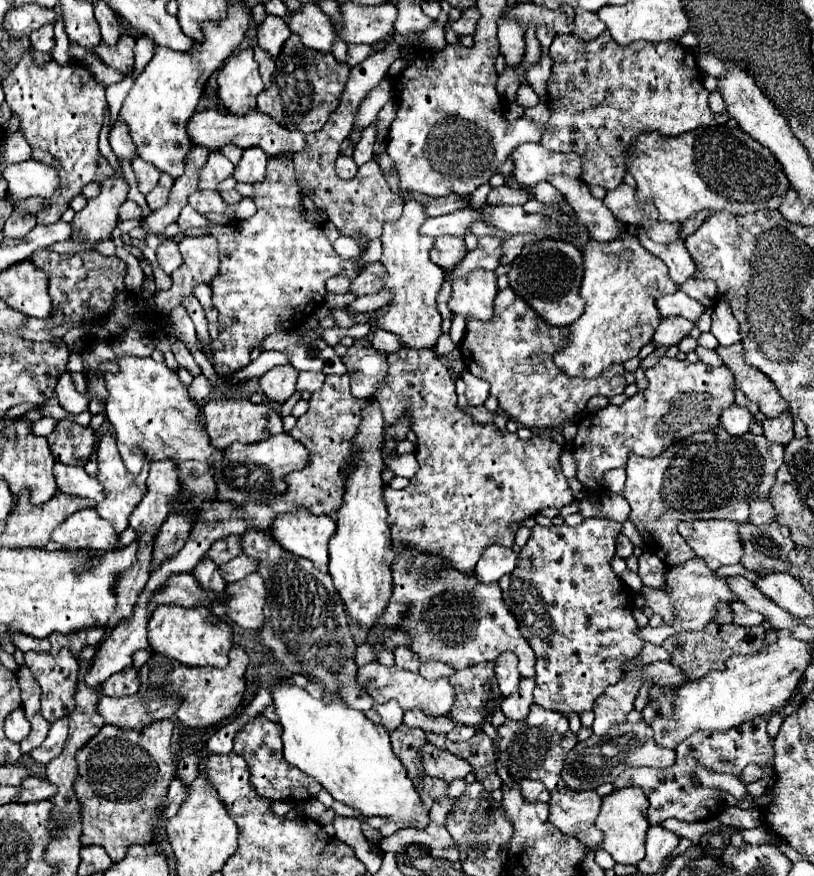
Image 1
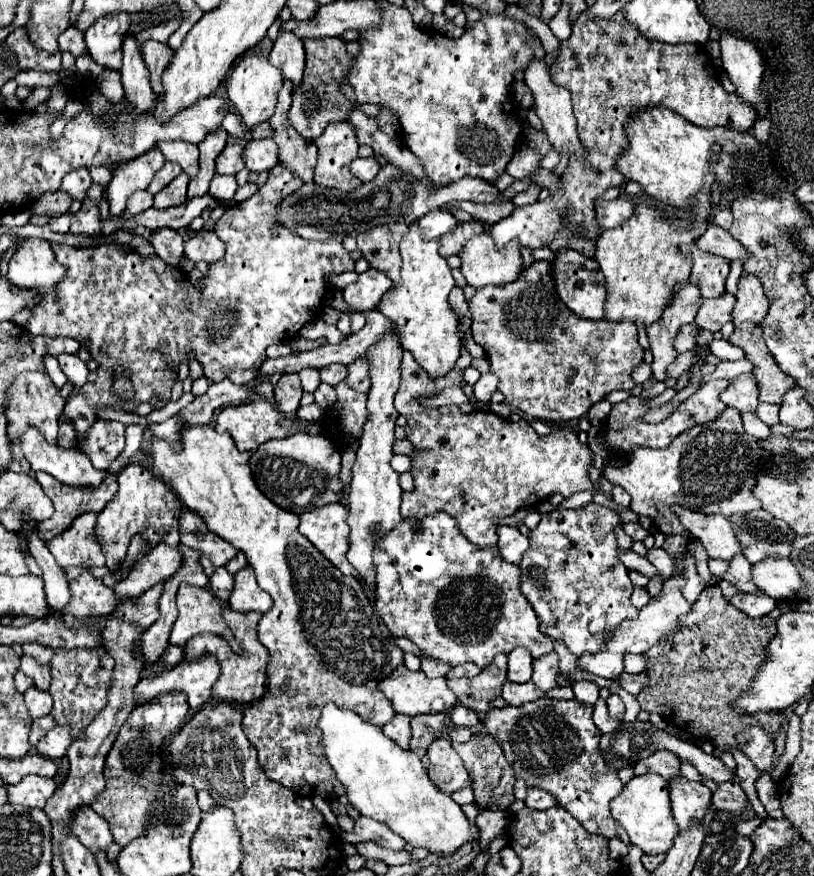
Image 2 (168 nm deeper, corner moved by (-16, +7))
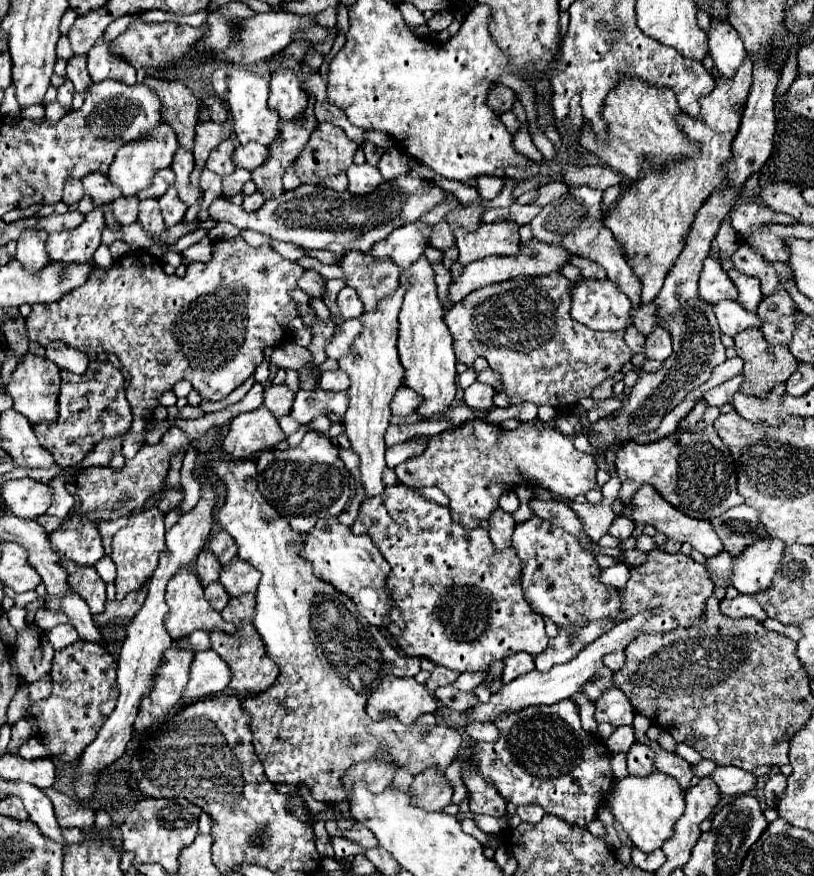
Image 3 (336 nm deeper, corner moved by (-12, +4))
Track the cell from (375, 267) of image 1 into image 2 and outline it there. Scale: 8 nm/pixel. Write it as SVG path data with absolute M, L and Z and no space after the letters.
M368 269L358 275L358 281L344 287L344 301L358 311L372 311L380 303L382 295L390 289L388 277L376 269Z

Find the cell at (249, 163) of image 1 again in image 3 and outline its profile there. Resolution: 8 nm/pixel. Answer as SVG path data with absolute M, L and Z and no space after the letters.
M248 142L244 146L238 146L234 150L232 156L236 168L244 168L244 170L254 170L258 166L262 166L268 160L268 148L256 142Z

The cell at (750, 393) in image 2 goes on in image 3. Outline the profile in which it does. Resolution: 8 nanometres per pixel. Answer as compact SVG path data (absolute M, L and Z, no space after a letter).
M738 374L738 376L730 378L730 380L726 380L724 384L712 388L710 392L706 392L704 398L706 398L706 402L708 402L710 406L718 406L718 408L724 406L724 404L730 404L730 402L732 402L732 396L734 396L736 392L740 392L742 382L744 382L744 376Z

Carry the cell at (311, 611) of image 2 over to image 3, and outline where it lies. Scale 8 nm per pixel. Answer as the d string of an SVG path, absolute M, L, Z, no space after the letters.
M218 458L206 460L204 466L222 482L222 486L226 486L224 504L220 504L214 512L216 524L234 538L238 546L238 558L262 572L256 590L256 616L252 618L252 622L266 646L270 660L278 664L280 674L268 690L256 696L248 696L243 706L250 714L252 742L268 780L272 784L290 784L294 788L300 788L304 784L310 794L320 802L342 802L346 796L346 790L342 788L344 772L354 762L370 760L376 754L378 746L386 746L392 758L400 766L410 768L414 776L430 768L432 764L442 770L450 766L462 746L462 734L456 728L448 728L442 724L400 724L394 714L384 714L380 720L372 720L366 716L366 700L380 684L380 680L388 674L416 676L420 672L420 660L404 658L388 642L380 628L364 620L350 596L344 596L344 592L338 592L328 582L314 576L312 564L308 564L308 560L300 556L300 532L292 530L288 520L278 516L276 510L266 504L264 496L260 496L256 484L256 462L252 458Z

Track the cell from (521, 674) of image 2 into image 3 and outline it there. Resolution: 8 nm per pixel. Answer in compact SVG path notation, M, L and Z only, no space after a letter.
M516 652L512 656L508 656L508 660L504 660L504 674L502 674L502 682L508 684L514 678L528 674L534 670L534 658L528 656L526 652Z

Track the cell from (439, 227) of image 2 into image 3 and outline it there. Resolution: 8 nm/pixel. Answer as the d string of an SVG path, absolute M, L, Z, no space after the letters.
M416 220L412 224L406 224L404 228L396 228L392 236L374 244L370 254L374 258L392 258L400 268L408 268L428 248L430 234L432 226Z

